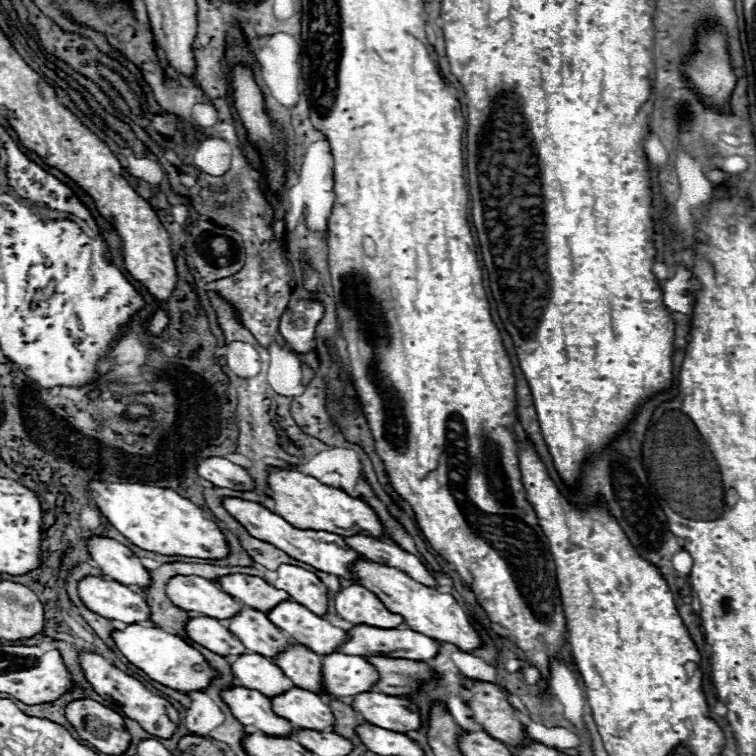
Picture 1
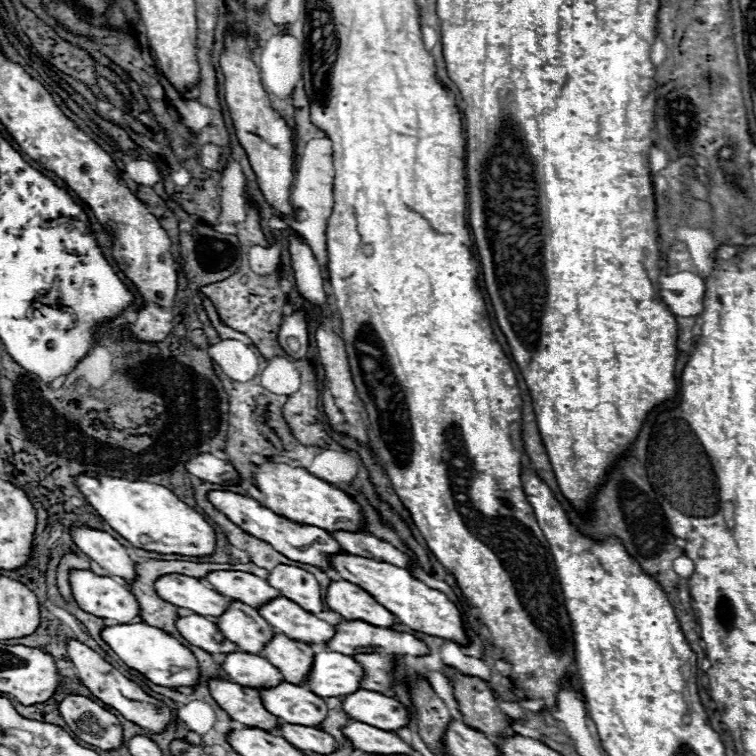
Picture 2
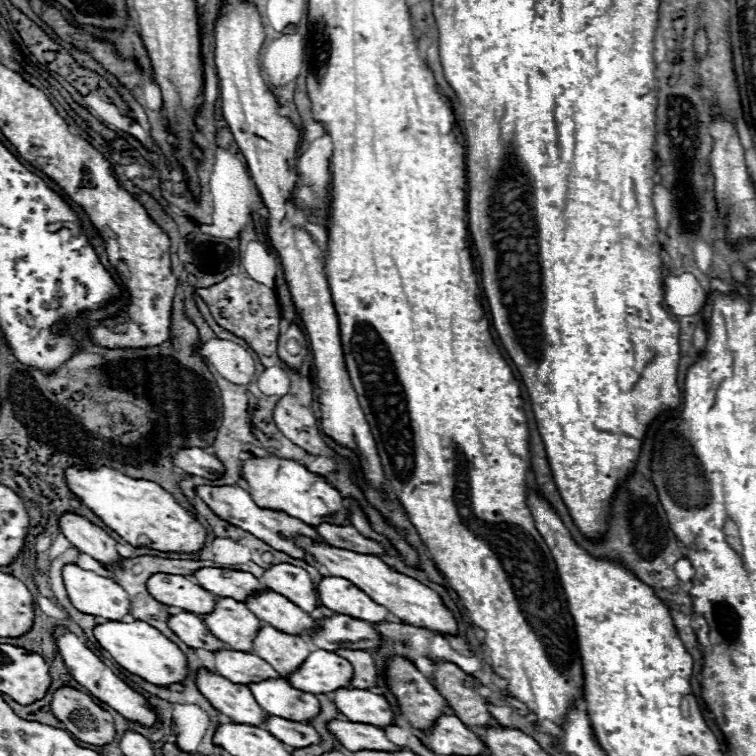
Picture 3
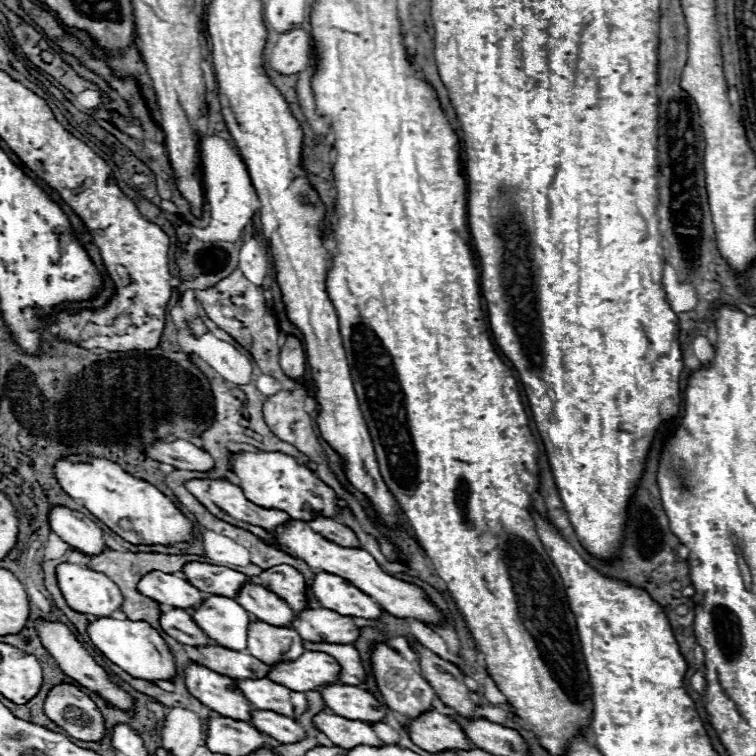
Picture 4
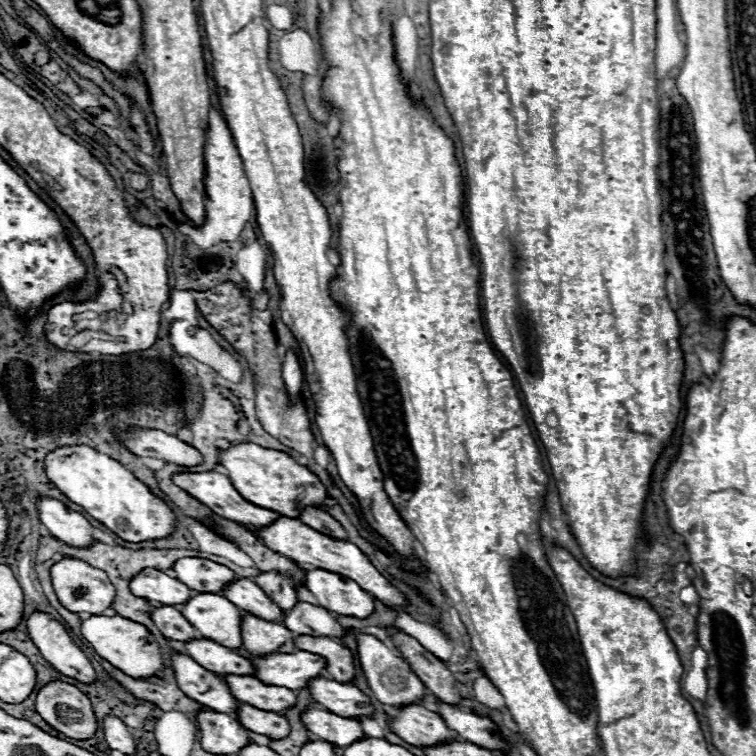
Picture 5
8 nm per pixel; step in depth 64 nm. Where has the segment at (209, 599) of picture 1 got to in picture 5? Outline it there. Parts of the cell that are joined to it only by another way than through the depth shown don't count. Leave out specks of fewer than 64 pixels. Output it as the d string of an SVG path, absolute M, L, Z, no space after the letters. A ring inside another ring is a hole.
M144 568L138 576L134 576L130 582L130 590L134 596L148 598L158 604L172 604L172 606L184 604L196 594L192 588L188 588L174 576L154 568Z

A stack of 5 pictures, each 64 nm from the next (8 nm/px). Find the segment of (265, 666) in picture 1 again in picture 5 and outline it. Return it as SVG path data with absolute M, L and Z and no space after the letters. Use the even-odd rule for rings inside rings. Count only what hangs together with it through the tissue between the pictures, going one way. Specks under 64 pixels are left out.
M190 640L186 642L186 650L200 666L208 668L214 674L226 676L228 672L236 672L236 676L254 676L256 666L252 660L236 654L230 648L224 648L212 640Z

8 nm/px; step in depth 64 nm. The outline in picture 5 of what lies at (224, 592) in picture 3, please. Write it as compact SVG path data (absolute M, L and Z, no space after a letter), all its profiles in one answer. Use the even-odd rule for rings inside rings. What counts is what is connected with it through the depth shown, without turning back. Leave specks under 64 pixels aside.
M182 558L174 564L172 572L196 592L222 592L238 578L230 568L204 558Z

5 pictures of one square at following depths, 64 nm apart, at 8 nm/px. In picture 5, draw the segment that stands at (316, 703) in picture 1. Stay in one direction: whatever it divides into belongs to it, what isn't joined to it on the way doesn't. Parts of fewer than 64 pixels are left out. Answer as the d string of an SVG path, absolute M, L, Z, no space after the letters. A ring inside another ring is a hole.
M226 676L232 694L254 708L264 708L268 712L282 712L296 706L298 696L282 686L270 686L252 676Z

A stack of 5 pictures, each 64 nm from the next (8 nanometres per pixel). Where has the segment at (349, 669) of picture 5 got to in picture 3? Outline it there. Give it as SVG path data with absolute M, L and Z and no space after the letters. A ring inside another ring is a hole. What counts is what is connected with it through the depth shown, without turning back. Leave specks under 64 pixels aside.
M336 650L336 654L340 654L342 658L346 658L352 666L354 666L354 678L352 678L352 686L354 688L378 688L378 664L372 658L370 652L362 652L362 650Z

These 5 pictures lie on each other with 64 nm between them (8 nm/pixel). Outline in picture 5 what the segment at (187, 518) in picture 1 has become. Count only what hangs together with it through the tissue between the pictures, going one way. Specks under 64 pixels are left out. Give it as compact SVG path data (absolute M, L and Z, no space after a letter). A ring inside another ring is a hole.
M64 446L54 450L46 456L46 474L62 494L126 542L168 538L176 530L176 514L162 498L152 494L152 490L134 478L120 462L88 446Z

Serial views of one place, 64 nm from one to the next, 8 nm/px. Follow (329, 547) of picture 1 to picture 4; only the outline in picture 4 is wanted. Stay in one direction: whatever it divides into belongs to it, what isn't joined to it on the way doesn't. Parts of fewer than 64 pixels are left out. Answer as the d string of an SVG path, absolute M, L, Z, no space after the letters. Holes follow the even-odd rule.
M190 480L186 482L186 488L188 492L192 492L216 518L228 522L228 524L234 524L238 528L244 528L248 532L252 532L254 536L258 536L262 542L270 544L270 546L278 546L276 542L276 536L274 536L274 530L276 526L280 524L286 524L288 520L292 520L286 512L282 510L266 510L266 508L260 508L256 504L252 504L240 486L228 482L228 480Z

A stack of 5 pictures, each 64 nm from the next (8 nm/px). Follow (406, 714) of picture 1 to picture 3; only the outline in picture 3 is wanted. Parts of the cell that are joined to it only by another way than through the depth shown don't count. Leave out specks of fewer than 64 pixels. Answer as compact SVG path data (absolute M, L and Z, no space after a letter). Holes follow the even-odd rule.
M342 688L334 692L332 700L340 714L344 714L352 722L360 720L362 724L372 724L378 728L394 724L396 712L390 706L390 702L384 696L374 694L370 690Z

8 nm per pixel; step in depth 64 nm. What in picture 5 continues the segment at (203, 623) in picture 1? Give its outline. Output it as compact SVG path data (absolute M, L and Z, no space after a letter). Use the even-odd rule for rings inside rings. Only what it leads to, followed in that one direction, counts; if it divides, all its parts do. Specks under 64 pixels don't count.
M160 606L152 610L152 622L158 626L158 630L170 638L170 640L180 640L188 642L192 638L204 638L184 616L178 608L174 606Z

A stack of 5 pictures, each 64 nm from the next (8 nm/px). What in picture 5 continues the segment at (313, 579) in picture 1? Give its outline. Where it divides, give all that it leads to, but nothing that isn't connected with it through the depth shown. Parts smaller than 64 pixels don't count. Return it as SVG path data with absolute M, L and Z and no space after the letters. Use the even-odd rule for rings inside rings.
M276 570L270 572L262 572L254 578L254 582L284 610L292 610L298 604L298 596L296 596L296 582L286 576L280 574Z

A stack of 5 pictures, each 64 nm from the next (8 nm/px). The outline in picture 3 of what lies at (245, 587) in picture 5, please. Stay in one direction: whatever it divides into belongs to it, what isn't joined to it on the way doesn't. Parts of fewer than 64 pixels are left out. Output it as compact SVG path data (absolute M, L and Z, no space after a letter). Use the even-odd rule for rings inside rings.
M262 592L258 596L250 596L246 600L246 606L266 624L272 628L294 634L294 636L304 636L306 630L316 626L316 620L300 610L296 604L292 604L288 598L276 594L276 592Z

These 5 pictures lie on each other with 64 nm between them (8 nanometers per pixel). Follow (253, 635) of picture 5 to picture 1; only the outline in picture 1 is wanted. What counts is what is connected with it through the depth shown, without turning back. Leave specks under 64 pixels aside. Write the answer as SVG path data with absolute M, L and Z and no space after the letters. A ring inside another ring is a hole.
M292 646L278 654L274 662L298 688L308 688L310 692L326 696L322 682L322 656L314 654L306 646Z

